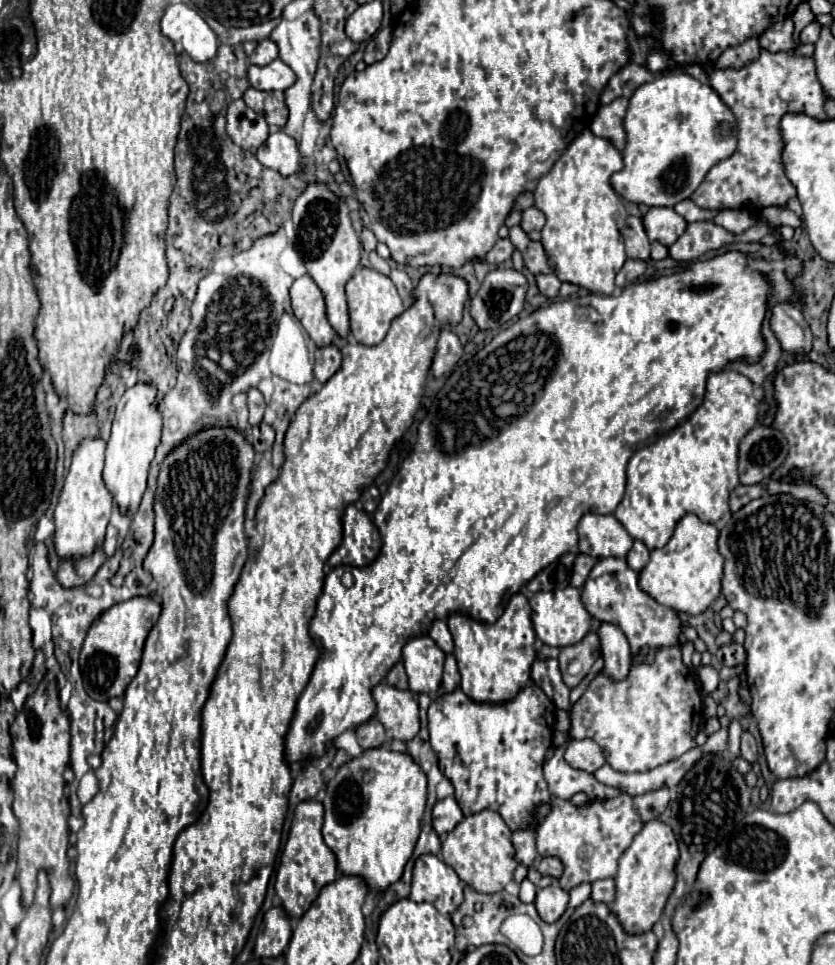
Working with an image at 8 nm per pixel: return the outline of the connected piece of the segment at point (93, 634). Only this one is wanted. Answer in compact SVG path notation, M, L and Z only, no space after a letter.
M136 596L126 602L118 602L116 606L108 608L96 622L92 622L86 640L80 650L80 672L84 680L84 690L90 698L106 702L114 696L122 696L130 680L136 676L142 648L148 632L156 624L160 616L160 604L150 596Z

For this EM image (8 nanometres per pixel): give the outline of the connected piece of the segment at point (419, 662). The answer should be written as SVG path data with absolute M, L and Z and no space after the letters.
M418 636L406 642L402 662L408 674L410 690L416 694L436 692L442 682L444 652L432 642L430 636Z

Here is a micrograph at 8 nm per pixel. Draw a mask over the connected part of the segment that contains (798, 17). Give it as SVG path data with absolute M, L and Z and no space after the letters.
M802 2L798 8L796 8L796 12L794 12L794 38L796 38L796 44L800 46L800 42L798 42L798 32L806 26L806 24L810 24L814 20L814 14L812 14L812 10L810 10L810 4L808 2Z

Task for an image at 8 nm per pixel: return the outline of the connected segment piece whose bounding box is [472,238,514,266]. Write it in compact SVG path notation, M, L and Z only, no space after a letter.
M500 238L482 258L474 258L472 262L484 262L490 266L498 266L498 264L506 262L508 258L512 258L512 252L514 252L512 242L508 238Z

